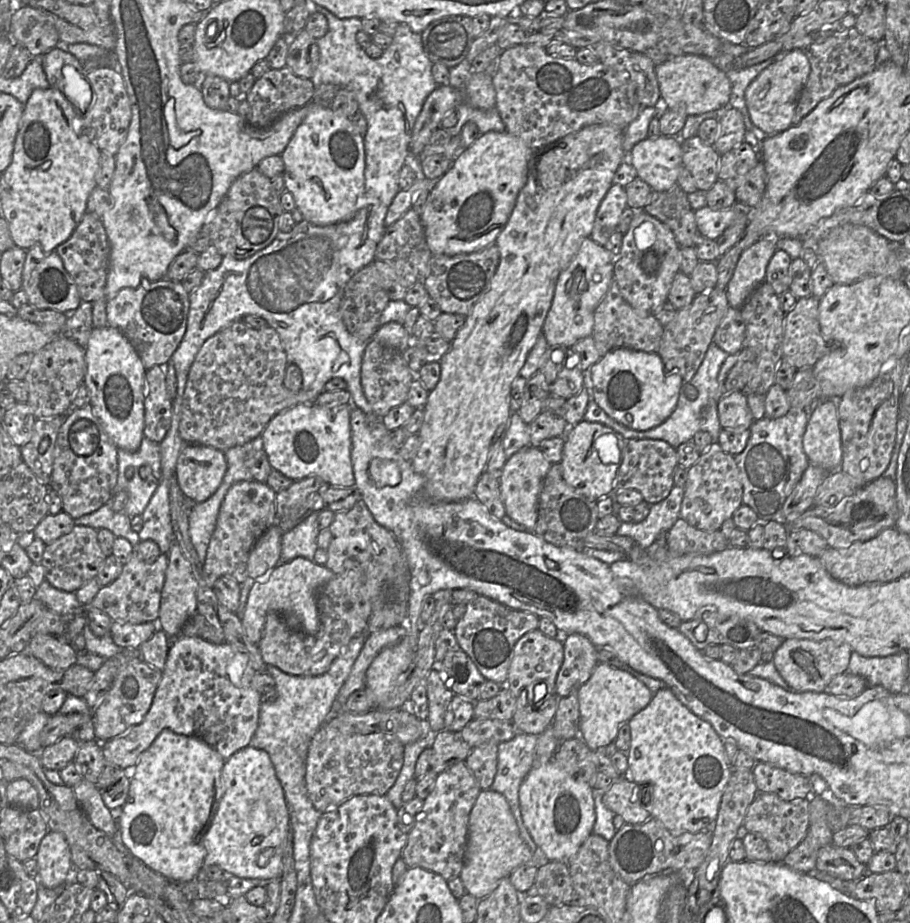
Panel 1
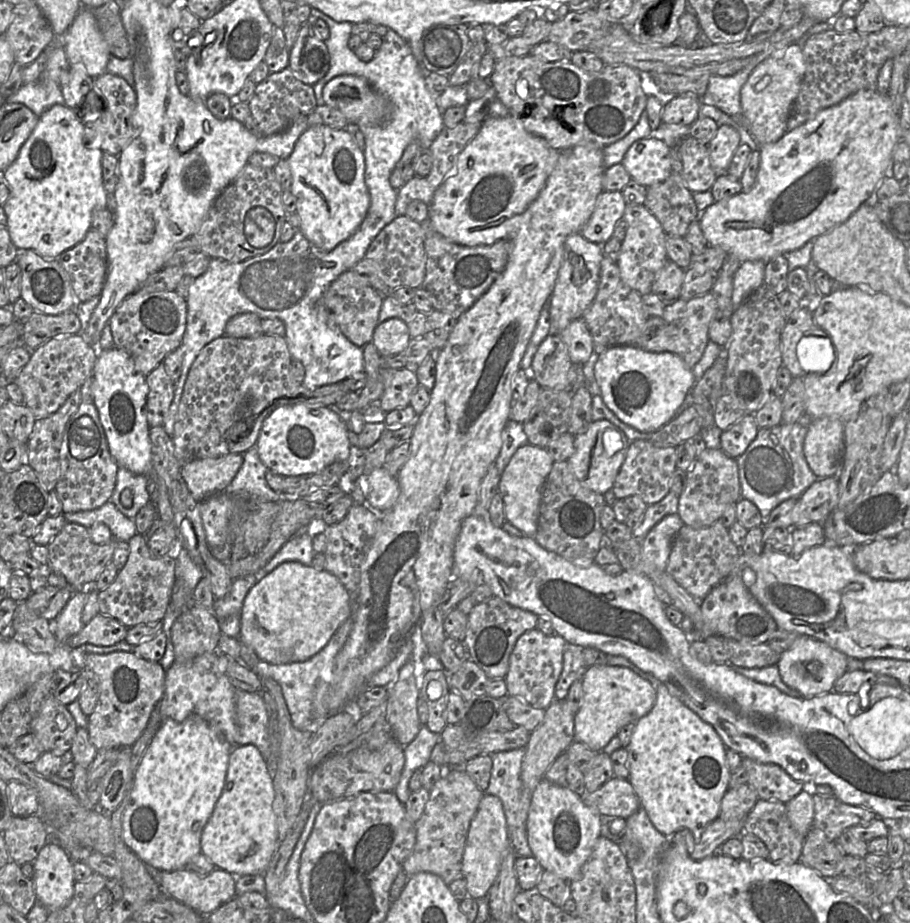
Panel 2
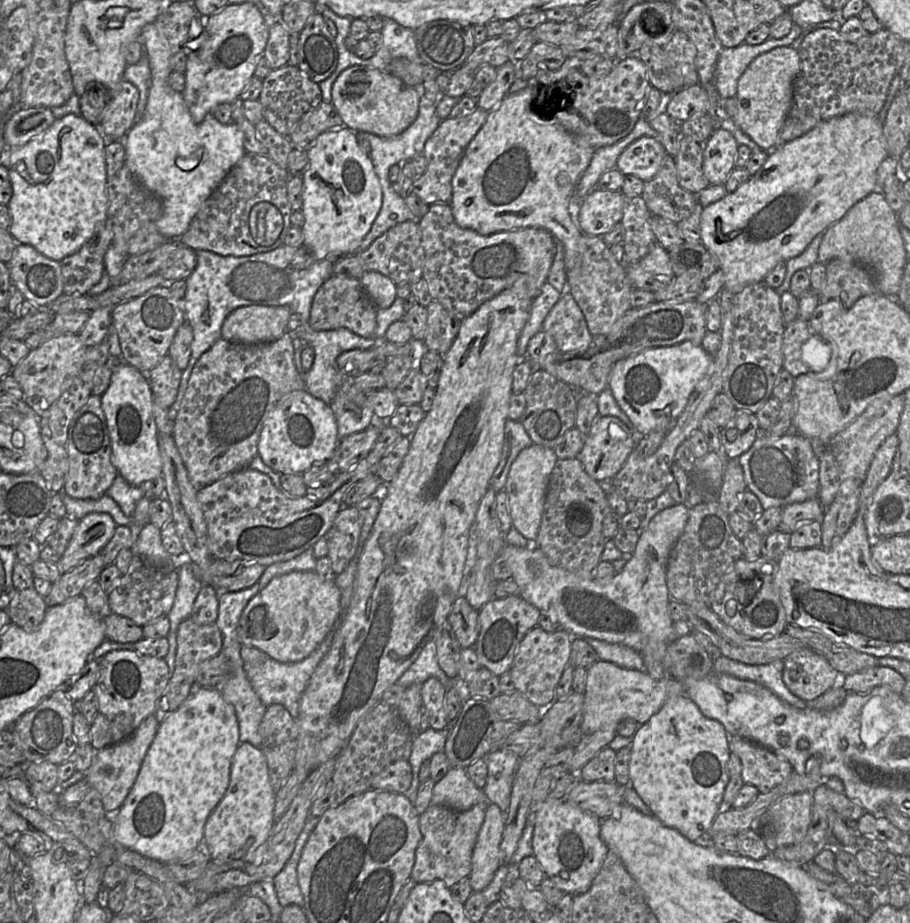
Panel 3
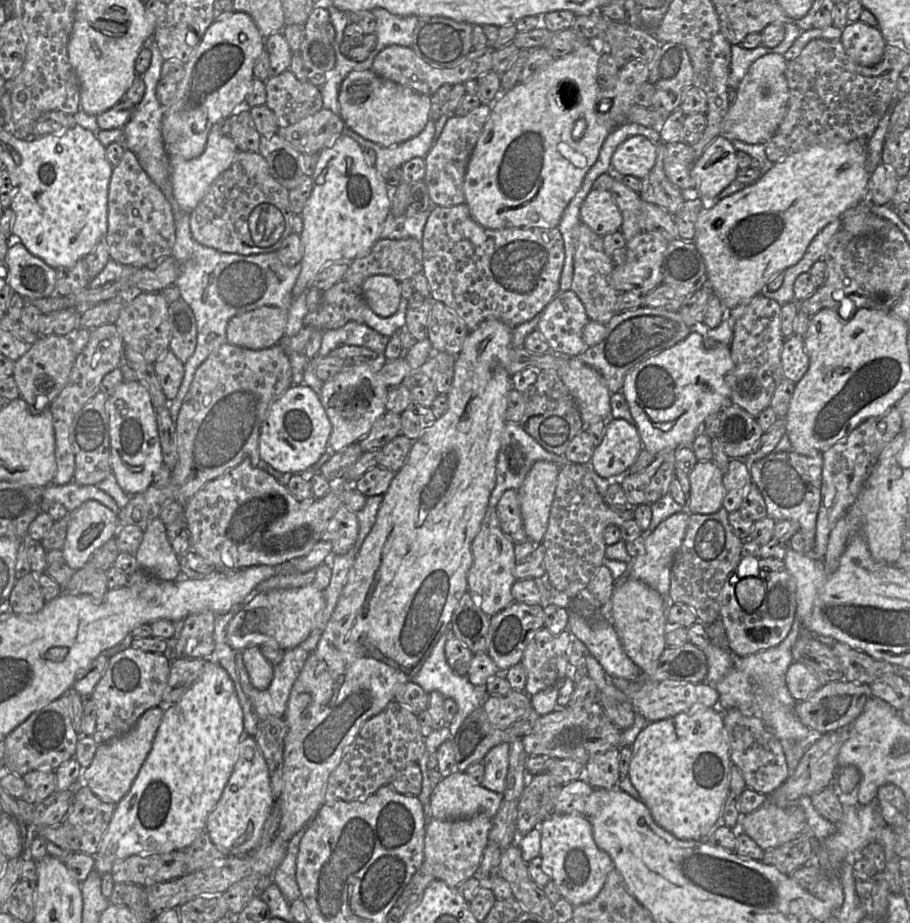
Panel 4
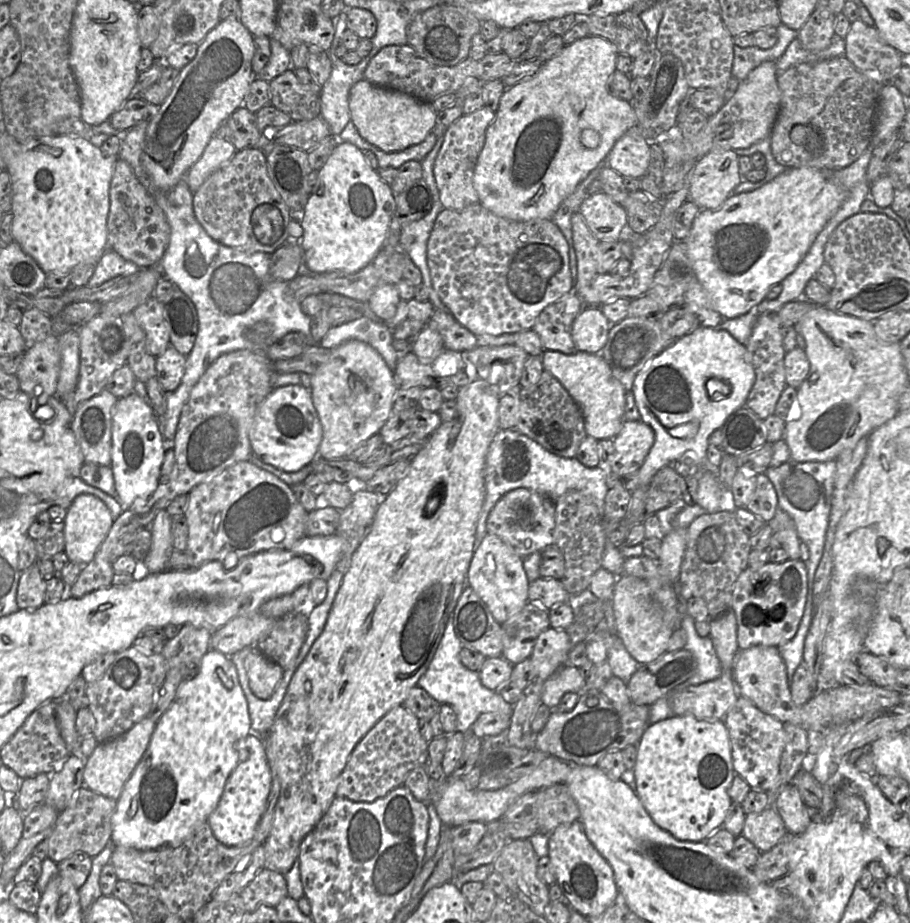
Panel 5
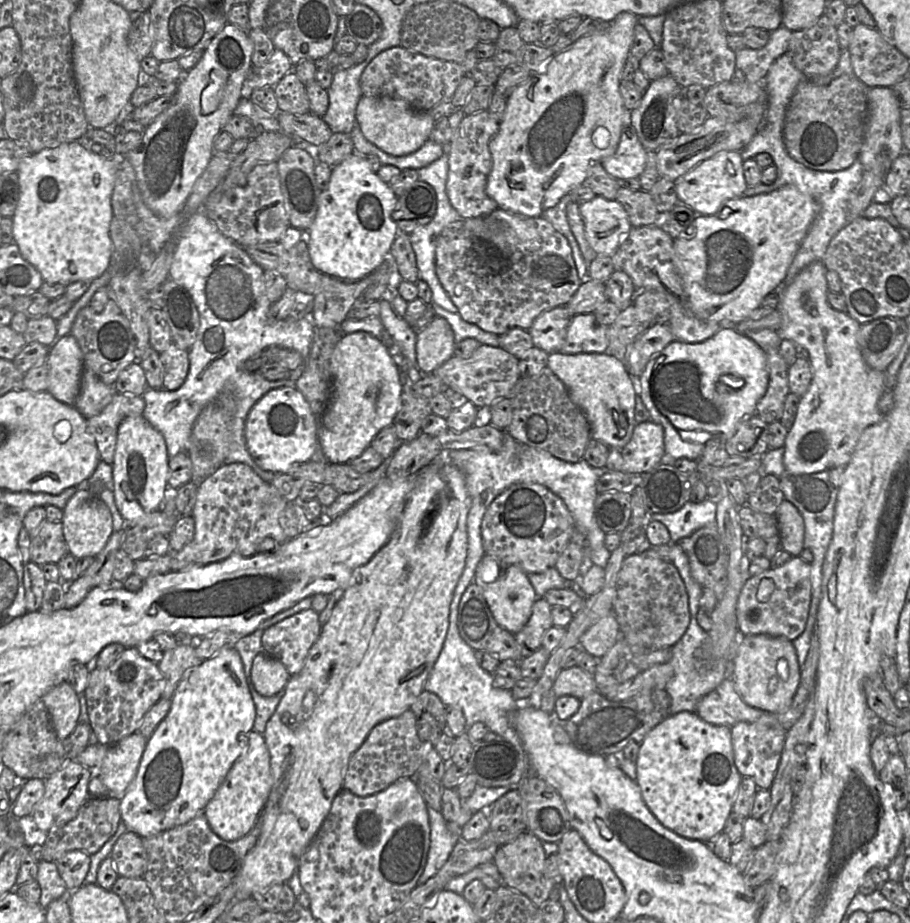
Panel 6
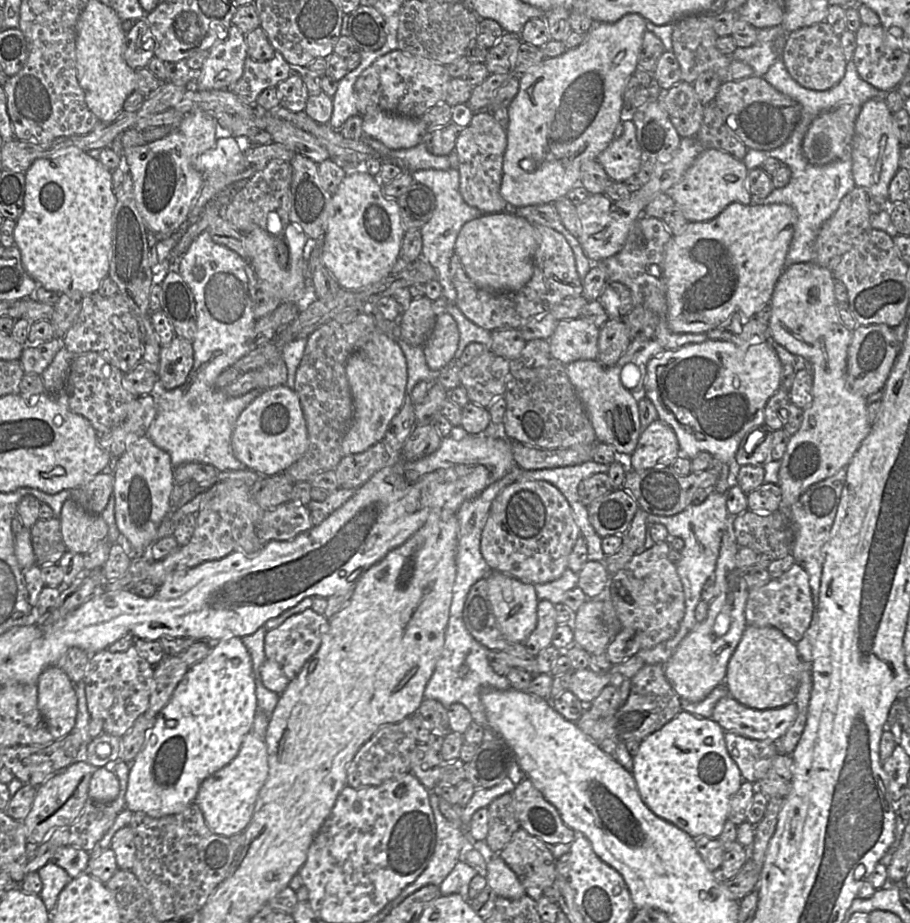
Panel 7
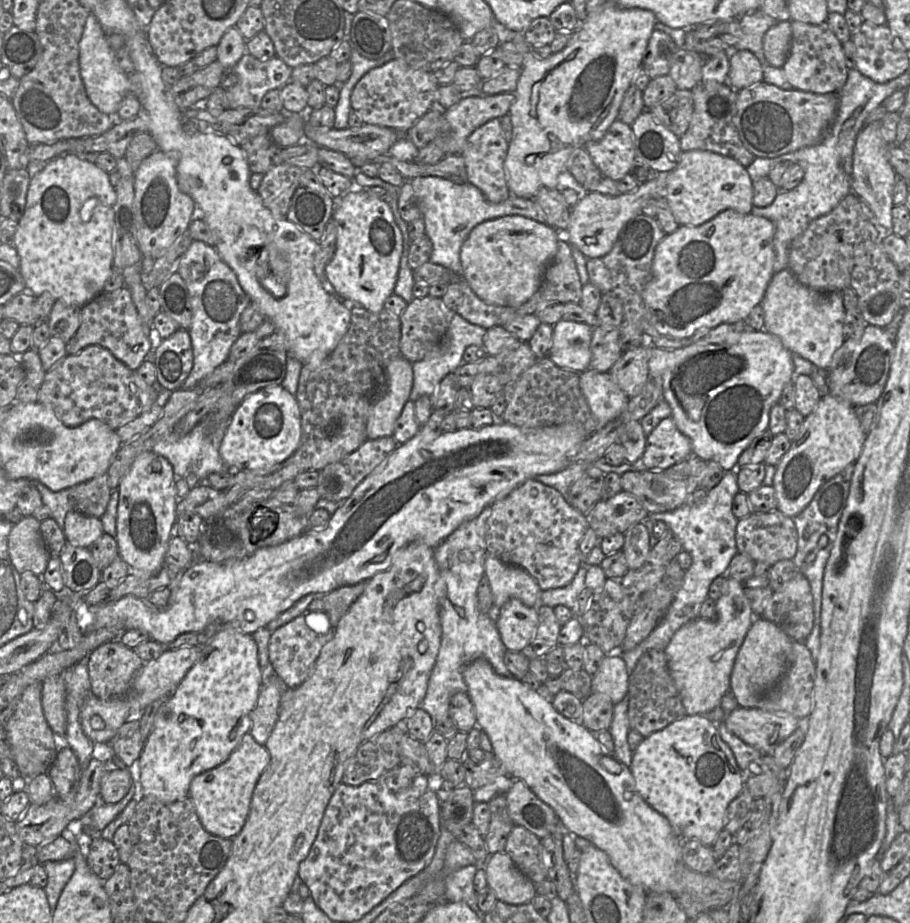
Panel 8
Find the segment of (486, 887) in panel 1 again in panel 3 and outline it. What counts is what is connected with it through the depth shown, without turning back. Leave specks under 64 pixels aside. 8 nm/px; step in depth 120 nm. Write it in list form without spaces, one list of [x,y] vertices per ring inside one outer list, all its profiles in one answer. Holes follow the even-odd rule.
[[[489,803],[471,857],[468,879],[474,892],[482,892],[502,864],[500,844],[504,826],[505,814],[498,805]]]

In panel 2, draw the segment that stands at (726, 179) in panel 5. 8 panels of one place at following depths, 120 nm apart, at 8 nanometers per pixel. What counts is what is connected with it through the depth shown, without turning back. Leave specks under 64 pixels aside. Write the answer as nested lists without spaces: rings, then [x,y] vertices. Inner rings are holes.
[[[719,125],[715,136],[707,144],[713,169],[725,173],[741,143],[740,134],[734,127]]]

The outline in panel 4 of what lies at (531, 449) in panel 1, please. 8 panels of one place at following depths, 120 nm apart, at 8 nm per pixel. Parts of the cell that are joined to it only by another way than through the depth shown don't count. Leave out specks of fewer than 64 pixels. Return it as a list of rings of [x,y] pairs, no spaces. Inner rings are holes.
[[[537,461],[518,489],[524,529],[534,543],[540,543],[547,531],[559,470],[555,463]]]

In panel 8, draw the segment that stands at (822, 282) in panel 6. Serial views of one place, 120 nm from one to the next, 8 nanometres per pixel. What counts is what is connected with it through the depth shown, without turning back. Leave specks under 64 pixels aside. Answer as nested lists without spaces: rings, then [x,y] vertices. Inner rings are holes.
[[[783,269],[773,275],[760,305],[765,315],[764,330],[777,336],[792,354],[827,372],[835,352],[846,340],[842,292],[820,293],[801,284],[790,269]],[[831,394],[822,397],[816,409],[805,417],[796,440],[776,466],[773,487],[777,509],[791,518],[801,513],[825,482],[858,460],[866,435],[853,406]]]

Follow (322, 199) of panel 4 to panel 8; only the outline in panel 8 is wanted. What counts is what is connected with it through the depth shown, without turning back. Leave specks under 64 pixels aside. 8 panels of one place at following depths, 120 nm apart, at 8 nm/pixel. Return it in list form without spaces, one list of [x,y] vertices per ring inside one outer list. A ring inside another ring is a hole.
[[[351,179],[349,192],[333,197],[332,219],[336,223],[336,247],[325,267],[325,275],[332,291],[342,300],[350,300],[372,313],[384,309],[385,300],[393,293],[402,253],[402,234],[395,223],[389,205],[370,194]]]

